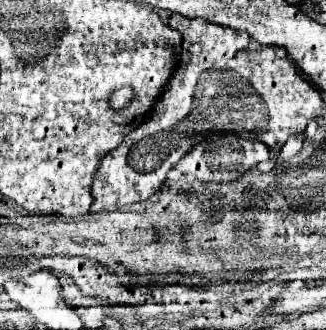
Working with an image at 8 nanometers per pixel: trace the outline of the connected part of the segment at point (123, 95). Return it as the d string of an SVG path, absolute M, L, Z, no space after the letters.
M125 86L125 88L119 88L119 90L115 90L115 92L111 94L109 106L111 106L111 110L119 112L119 110L127 108L133 100L135 100L135 92L133 92L129 86Z

